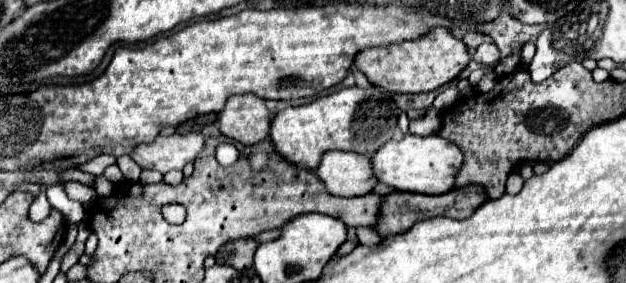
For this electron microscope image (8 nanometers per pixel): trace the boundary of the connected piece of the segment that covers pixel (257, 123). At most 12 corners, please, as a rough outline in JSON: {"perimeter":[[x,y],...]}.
{"perimeter":[[234,95],[218,117],[222,135],[256,145],[272,113],[256,95]]}

